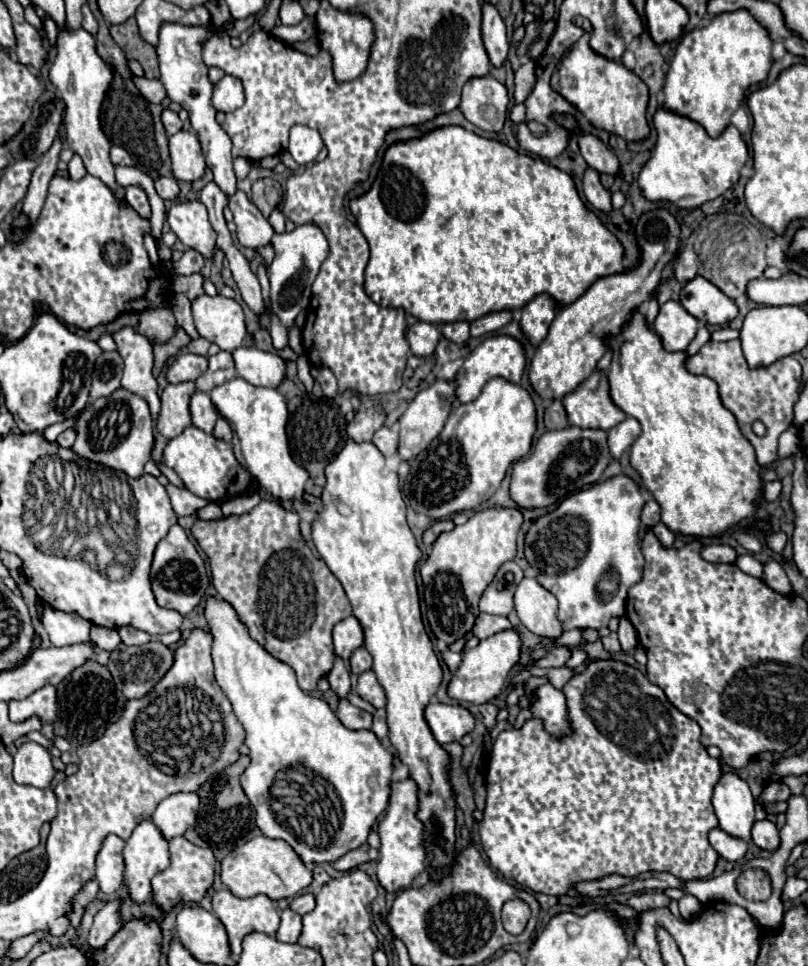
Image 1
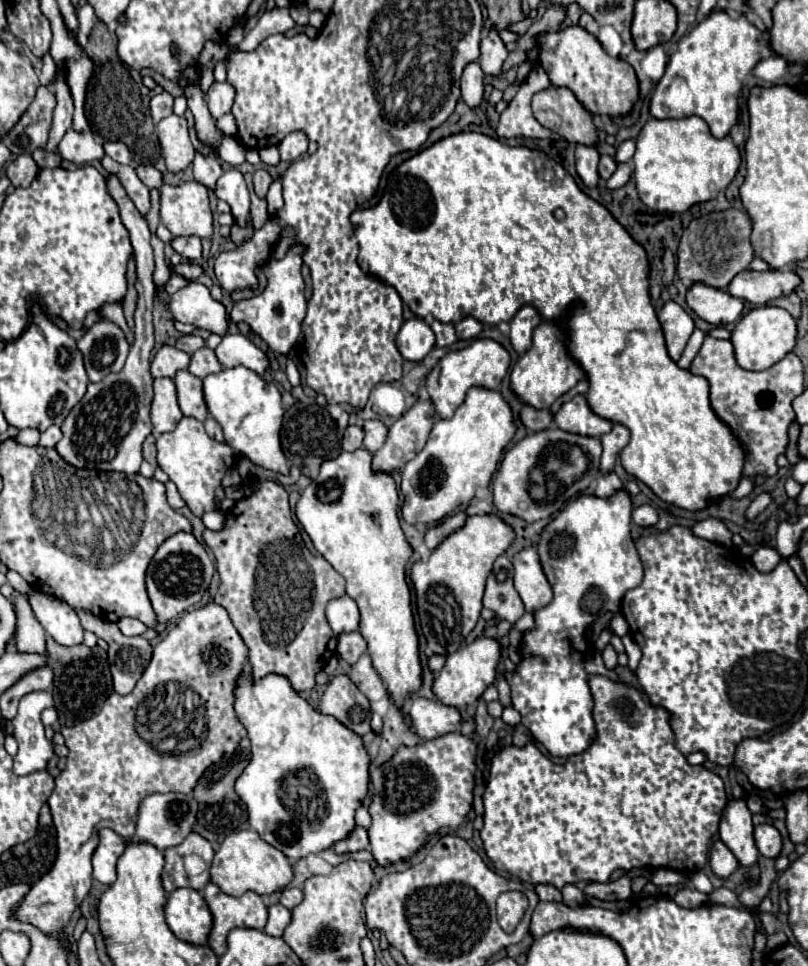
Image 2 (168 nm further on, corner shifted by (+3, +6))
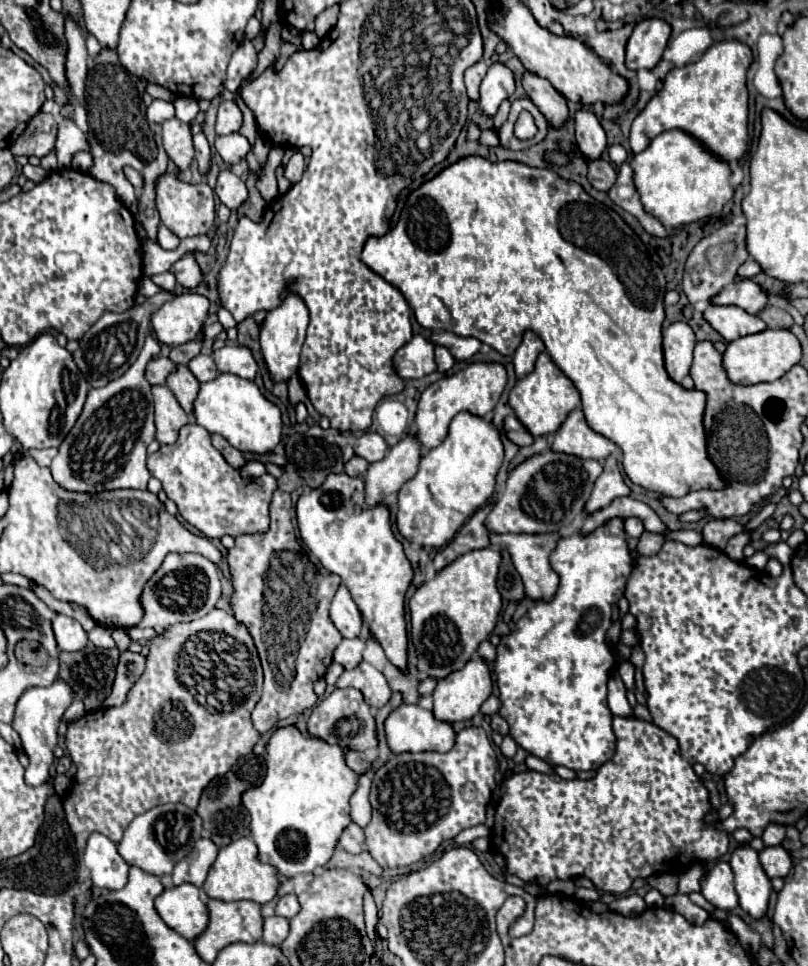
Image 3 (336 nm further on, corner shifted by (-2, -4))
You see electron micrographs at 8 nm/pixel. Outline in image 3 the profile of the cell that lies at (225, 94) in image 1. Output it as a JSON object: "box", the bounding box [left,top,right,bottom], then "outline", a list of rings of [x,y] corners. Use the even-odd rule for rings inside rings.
{"box":[216,101,242,135],"outline":[[[222,101],[218,107],[218,119],[216,119],[216,133],[218,135],[230,135],[236,133],[242,125],[242,111],[234,101]]]}

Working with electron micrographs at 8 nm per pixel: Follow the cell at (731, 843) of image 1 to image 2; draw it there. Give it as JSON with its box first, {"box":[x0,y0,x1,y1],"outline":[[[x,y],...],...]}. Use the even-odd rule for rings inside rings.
{"box":[709,839,739,877],"outline":[[[715,839],[713,847],[711,847],[709,865],[717,877],[729,877],[737,869],[739,863],[737,863],[737,859],[733,859],[733,853],[729,851],[729,847],[725,847],[725,843],[721,843],[721,839]]]}

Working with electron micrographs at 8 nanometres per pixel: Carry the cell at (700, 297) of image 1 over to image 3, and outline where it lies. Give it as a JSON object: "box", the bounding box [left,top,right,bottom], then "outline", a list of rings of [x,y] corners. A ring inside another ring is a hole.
{"box":[704,305,766,341],"outline":[[[708,305],[704,319],[726,339],[736,341],[744,335],[760,333],[766,327],[766,323],[758,315],[750,315],[744,309],[738,307],[720,307],[720,305]]]}

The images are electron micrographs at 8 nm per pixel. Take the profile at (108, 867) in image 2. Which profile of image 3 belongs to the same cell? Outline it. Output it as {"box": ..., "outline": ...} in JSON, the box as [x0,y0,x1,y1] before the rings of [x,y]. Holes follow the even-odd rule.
{"box":[84,833,128,889],"outline":[[[92,833],[90,839],[88,839],[88,845],[86,845],[86,853],[84,853],[84,865],[90,869],[92,873],[92,881],[94,885],[98,887],[104,887],[104,889],[122,889],[128,881],[128,863],[118,855],[116,851],[116,845],[104,837],[102,833]]]}

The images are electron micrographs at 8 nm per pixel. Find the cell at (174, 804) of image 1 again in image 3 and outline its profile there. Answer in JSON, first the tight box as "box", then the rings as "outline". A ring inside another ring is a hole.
{"box":[118,803,202,877],"outline":[[[166,803],[138,815],[128,825],[122,841],[118,843],[118,853],[128,865],[134,865],[150,875],[164,877],[172,873],[174,865],[182,857],[186,857],[186,853],[190,853],[190,849],[200,837],[202,837],[202,819],[196,815],[196,811],[182,803]]]}

